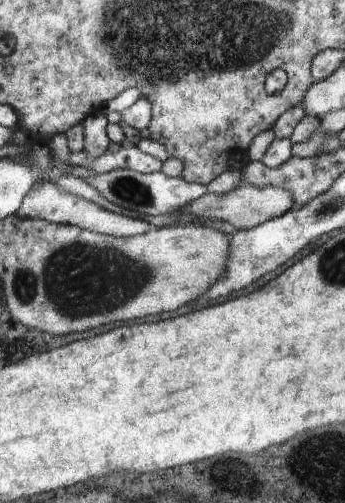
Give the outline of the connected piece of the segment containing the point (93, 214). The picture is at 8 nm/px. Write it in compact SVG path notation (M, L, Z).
M52 182L39 183L39 185L25 197L24 206L21 207L17 215L21 216L23 220L42 219L54 224L77 225L85 229L91 229L91 231L99 232L100 234L109 234L110 236L120 238L144 234L155 228L151 222L110 212L109 210L103 209L100 205L97 205L97 203L91 203L91 201L87 201L87 199L83 199L83 197L77 197L77 195L71 195L71 193L59 189L57 184Z

